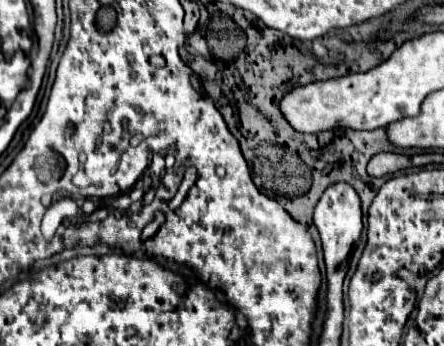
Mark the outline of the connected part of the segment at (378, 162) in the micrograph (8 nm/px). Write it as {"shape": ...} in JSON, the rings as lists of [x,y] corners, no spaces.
{"shape":[[[376,153],[368,163],[368,173],[374,177],[382,177],[388,173],[396,173],[410,167],[410,157],[400,153]]]}

